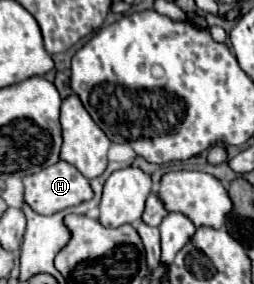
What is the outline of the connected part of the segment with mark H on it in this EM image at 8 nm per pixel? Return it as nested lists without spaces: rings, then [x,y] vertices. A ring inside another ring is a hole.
[[[63,160],[37,174],[25,176],[23,186],[23,200],[37,214],[55,214],[93,198],[89,180]]]

